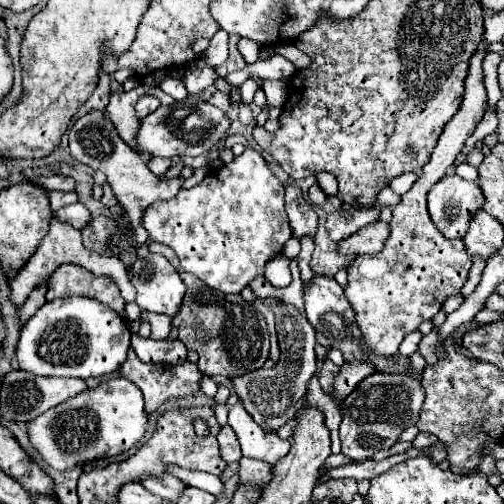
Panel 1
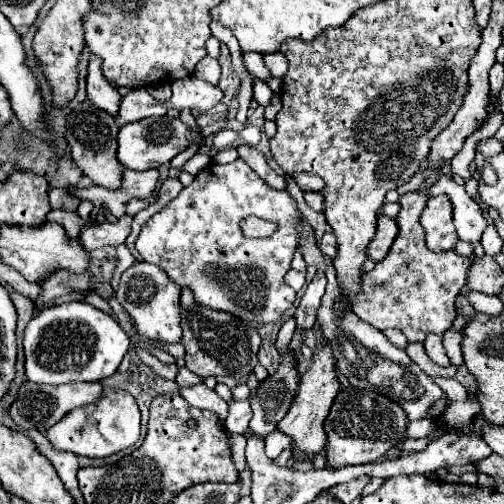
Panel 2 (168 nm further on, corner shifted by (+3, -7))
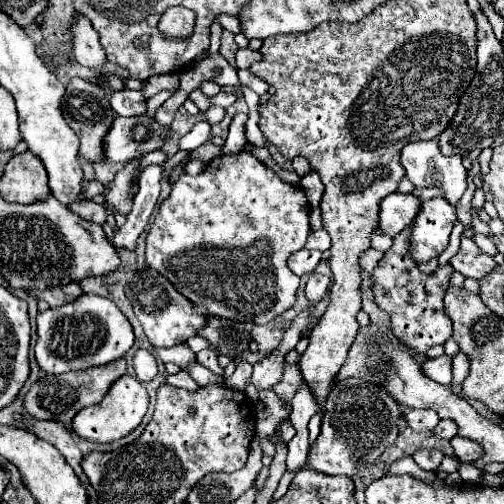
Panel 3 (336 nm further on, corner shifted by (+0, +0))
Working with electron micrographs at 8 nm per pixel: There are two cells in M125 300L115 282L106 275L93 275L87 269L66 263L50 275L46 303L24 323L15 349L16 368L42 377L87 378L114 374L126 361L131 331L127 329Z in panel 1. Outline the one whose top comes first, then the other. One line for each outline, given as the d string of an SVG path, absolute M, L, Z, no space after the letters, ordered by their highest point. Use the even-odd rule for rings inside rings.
M66 263L50 275L46 302L72 296L97 300L117 312L124 322L128 321L125 315L125 300L115 282L106 275L93 275L80 265Z
M89 297L46 302L24 323L15 349L16 368L42 377L87 378L114 374L126 361L131 331L110 307Z

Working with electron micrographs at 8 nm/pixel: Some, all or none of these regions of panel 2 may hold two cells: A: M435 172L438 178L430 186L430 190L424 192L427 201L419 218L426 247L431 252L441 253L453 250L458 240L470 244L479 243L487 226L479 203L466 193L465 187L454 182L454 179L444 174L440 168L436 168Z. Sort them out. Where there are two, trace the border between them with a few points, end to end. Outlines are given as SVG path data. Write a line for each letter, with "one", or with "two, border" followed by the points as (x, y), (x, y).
A: two, border (427, 199), (433, 195), (443, 194), (449, 200), (452, 222), (459, 239)

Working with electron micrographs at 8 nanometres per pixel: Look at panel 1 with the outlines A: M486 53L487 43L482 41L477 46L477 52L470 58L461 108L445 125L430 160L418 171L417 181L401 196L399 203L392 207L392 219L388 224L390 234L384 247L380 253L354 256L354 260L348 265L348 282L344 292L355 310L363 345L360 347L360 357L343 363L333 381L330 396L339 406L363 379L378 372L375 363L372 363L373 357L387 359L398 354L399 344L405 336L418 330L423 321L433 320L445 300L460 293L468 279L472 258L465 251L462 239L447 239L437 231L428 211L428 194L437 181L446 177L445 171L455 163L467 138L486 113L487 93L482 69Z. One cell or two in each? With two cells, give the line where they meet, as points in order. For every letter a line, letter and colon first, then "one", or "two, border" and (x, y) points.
A: one

